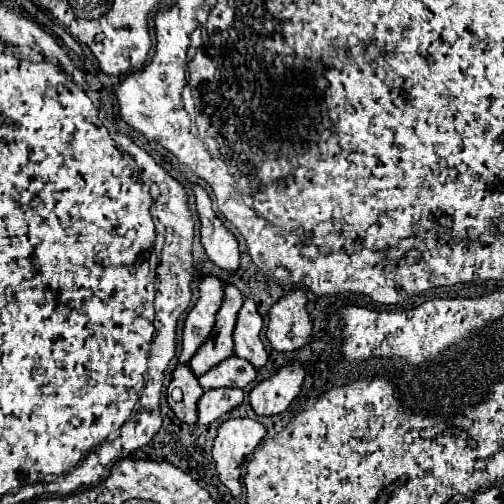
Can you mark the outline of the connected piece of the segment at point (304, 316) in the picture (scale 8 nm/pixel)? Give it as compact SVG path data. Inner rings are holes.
M292 290L270 308L266 330L276 352L294 352L312 340L312 320L306 312L306 296L302 290Z

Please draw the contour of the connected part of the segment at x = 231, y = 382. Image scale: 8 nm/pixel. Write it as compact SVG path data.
M230 356L206 374L198 378L200 386L204 390L214 390L214 388L246 388L252 380L256 378L256 368L246 362L244 358Z

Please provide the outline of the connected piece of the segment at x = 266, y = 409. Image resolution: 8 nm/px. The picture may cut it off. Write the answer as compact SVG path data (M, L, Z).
M290 362L268 380L256 384L250 392L250 406L258 416L274 416L284 412L298 396L304 382L304 368Z

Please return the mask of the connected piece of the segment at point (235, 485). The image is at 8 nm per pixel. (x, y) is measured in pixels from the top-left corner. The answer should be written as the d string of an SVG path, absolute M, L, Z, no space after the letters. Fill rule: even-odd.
M232 418L218 428L212 456L216 460L220 482L236 498L242 492L240 466L254 452L254 448L262 442L264 436L266 436L266 428L252 418Z

